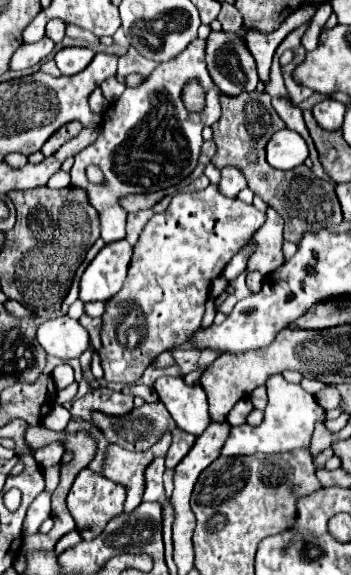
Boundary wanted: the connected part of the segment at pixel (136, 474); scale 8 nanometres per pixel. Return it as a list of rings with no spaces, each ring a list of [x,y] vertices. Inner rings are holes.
[[[166,432],[152,448],[144,452],[128,452],[116,444],[108,448],[108,458],[104,464],[104,476],[116,484],[124,484],[126,488],[126,506],[124,512],[132,512],[142,502],[144,494],[144,468],[156,458],[166,456],[170,448],[170,432]]]

